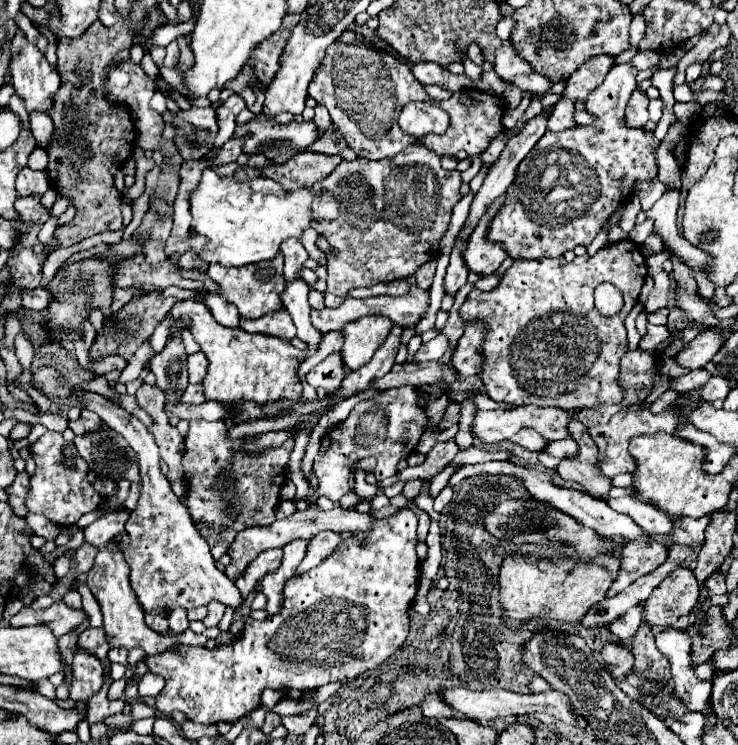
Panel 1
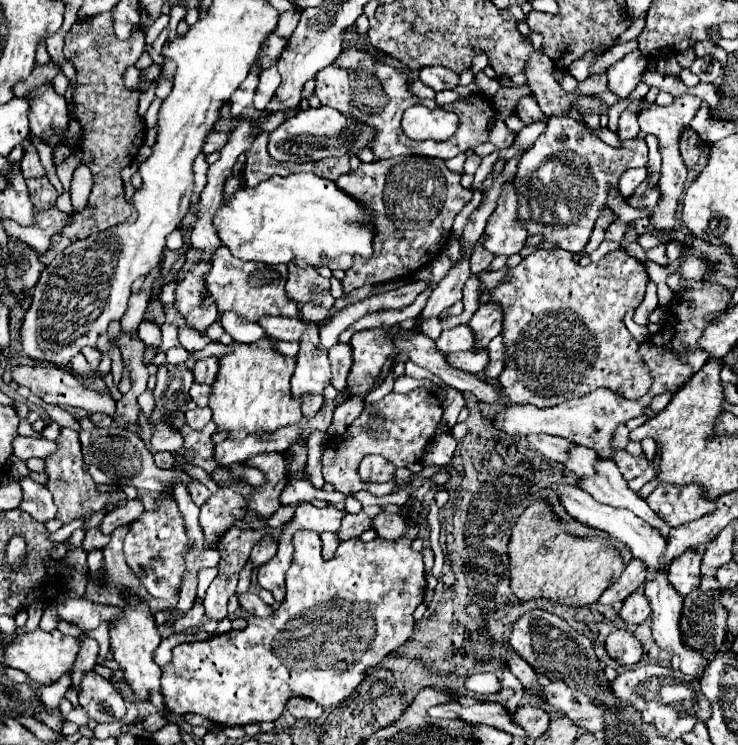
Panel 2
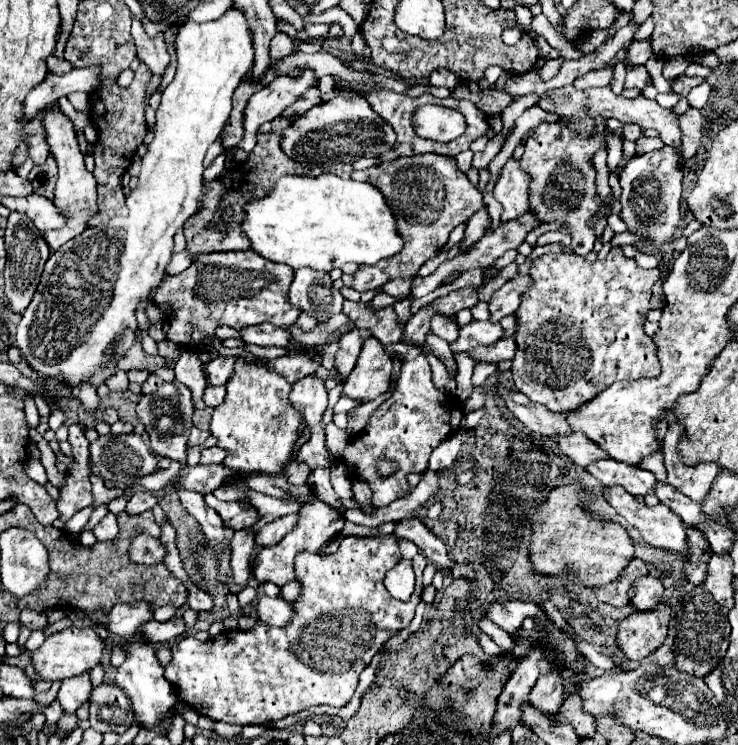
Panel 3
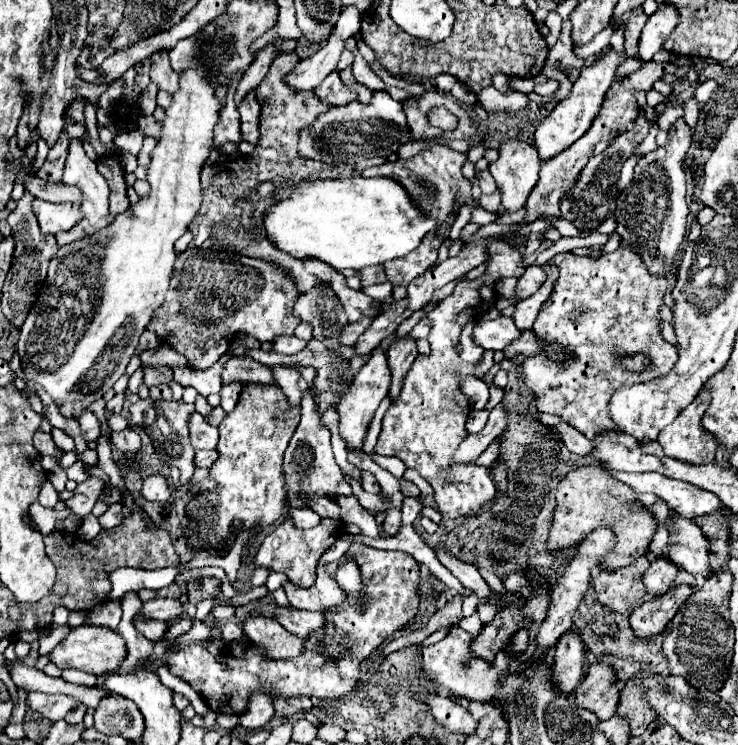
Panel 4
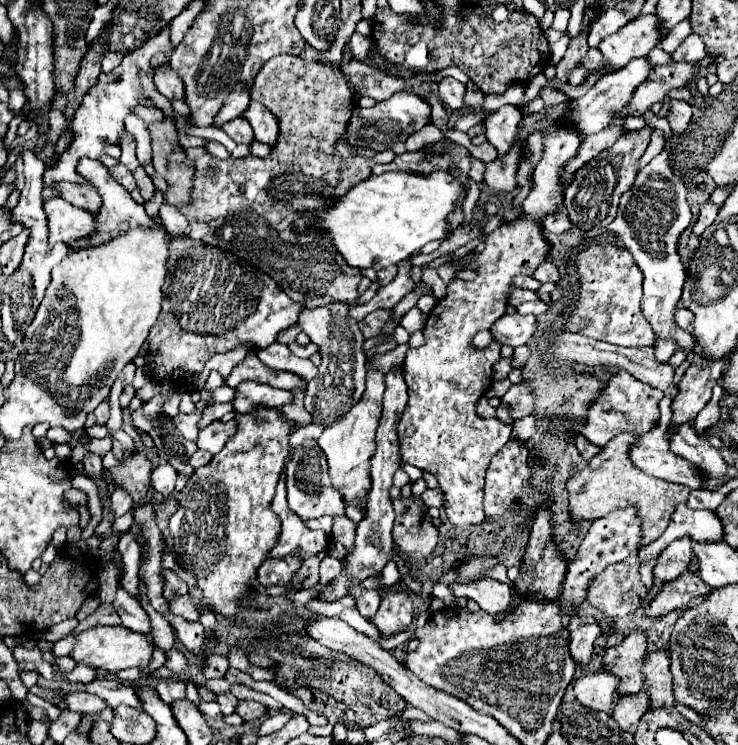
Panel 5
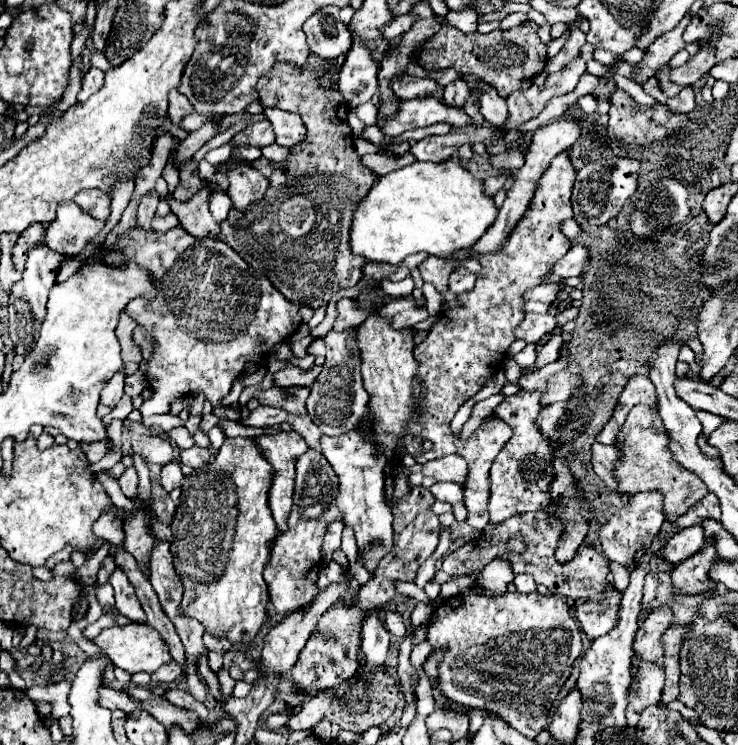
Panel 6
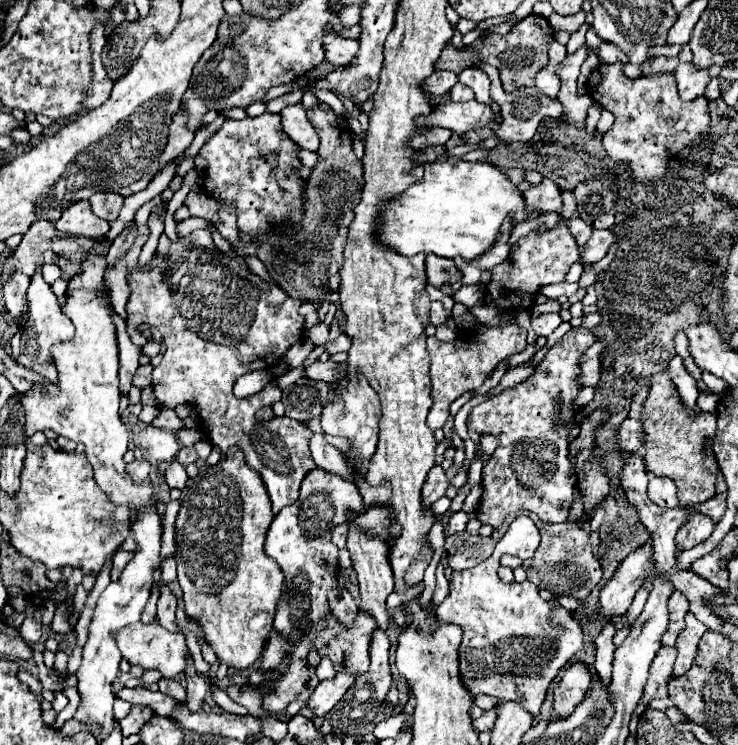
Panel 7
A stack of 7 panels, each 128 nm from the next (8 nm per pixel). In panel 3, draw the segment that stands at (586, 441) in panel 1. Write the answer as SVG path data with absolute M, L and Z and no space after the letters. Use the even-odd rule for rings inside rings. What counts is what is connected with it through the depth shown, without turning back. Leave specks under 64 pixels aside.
M610 486L610 488L604 488L602 492L604 492L606 502L608 502L620 516L624 516L624 518L628 520L628 524L634 526L650 546L666 548L666 550L672 550L672 552L684 556L684 552L686 552L686 526L684 526L684 522L682 522L670 508L666 508L664 504L646 506L644 502L638 502L632 494L628 494L622 486Z

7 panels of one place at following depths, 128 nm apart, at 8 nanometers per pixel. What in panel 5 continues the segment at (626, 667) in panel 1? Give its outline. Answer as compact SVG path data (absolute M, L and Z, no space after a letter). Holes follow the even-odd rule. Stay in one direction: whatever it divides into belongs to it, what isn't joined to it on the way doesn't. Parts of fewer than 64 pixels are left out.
M688 572L672 580L672 584L664 584L656 598L644 608L644 614L650 618L658 618L670 614L672 610L684 610L694 598L706 596L708 590L710 588L696 576L696 572Z

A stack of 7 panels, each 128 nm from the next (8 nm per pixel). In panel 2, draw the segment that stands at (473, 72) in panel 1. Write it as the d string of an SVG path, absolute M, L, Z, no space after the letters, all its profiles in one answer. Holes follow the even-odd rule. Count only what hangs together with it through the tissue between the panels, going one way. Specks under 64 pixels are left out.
M478 72L478 74L474 76L474 82L476 82L476 86L480 88L480 92L484 92L486 96L494 96L494 94L500 90L498 80L488 78L484 72Z

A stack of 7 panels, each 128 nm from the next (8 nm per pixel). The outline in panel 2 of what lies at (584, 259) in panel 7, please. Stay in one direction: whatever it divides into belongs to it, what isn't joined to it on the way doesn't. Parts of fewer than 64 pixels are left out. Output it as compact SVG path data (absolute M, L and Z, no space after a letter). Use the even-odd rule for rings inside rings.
M492 302L482 304L474 312L468 326L470 326L472 334L474 334L474 348L484 350L488 346L488 342L500 334L500 328L502 328L502 324L500 324L500 308L496 308Z

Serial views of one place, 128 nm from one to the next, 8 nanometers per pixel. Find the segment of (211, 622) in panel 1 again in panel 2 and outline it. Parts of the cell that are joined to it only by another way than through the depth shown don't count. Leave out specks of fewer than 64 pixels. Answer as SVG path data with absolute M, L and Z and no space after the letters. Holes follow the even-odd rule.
M264 526L264 528L252 528L252 530L230 528L230 530L224 534L224 540L220 540L220 548L218 548L218 552L222 554L222 560L220 560L220 564L218 564L218 576L216 576L216 580L210 584L210 588L208 588L208 592L206 592L204 600L202 600L202 604L204 604L204 608L206 608L206 616L208 616L210 620L220 622L222 618L226 618L228 598L232 596L232 592L234 592L236 586L238 586L238 574L240 574L240 570L246 566L248 556L250 556L250 550L252 550L258 542L262 542L264 538L274 538L274 540L278 540L280 534L282 534L282 526L278 526L278 528Z

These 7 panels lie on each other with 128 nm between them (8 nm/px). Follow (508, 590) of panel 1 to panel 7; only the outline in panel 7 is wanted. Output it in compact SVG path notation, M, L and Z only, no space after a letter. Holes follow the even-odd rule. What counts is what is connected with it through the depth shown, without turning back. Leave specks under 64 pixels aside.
M660 372L652 378L650 394L644 400L644 466L654 476L670 478L678 488L678 504L690 508L710 500L716 494L716 456L712 452L712 436L716 434L716 416L700 412L692 416L668 372Z

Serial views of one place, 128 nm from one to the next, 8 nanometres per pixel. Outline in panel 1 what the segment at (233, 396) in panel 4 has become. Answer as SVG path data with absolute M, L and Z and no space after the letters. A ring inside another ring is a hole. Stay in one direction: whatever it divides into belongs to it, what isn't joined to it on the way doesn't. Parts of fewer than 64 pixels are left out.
M188 384L188 388L184 390L184 394L182 394L182 402L190 402L190 404L202 404L206 398L204 398L204 394L202 394L202 388L200 388L200 384Z

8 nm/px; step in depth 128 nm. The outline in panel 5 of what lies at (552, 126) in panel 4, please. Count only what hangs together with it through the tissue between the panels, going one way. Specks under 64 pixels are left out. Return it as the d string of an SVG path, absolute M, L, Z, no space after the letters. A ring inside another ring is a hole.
M638 16L636 20L628 22L624 28L606 36L598 50L602 52L604 66L590 70L598 74L610 74L624 68L630 60L642 58L648 54L660 40L656 40L656 16ZM566 114L558 116L558 122L562 126L556 132L546 132L542 136L544 152L534 168L532 178L536 180L536 188L530 190L528 198L522 202L524 206L524 216L512 224L502 224L494 232L486 236L486 250L474 260L478 260L480 268L474 280L462 280L460 284L448 284L448 294L436 304L436 308L430 312L428 322L424 326L424 346L420 348L410 348L404 358L404 378L408 384L408 404L406 410L396 426L398 432L398 444L400 444L400 460L406 464L412 464L420 468L422 472L430 472L438 480L438 488L444 494L444 512L450 524L456 526L476 526L484 522L484 474L488 470L490 458L510 440L510 426L498 424L496 418L482 420L476 414L476 404L478 400L486 394L486 390L492 384L492 366L500 360L500 344L490 344L484 350L472 348L472 338L480 330L488 330L500 316L506 314L506 304L508 296L512 292L512 278L518 274L532 274L544 260L550 250L548 242L542 236L542 218L550 212L558 212L562 208L562 192L560 188L560 168L572 156L576 156L584 134L578 130L576 122L568 118Z

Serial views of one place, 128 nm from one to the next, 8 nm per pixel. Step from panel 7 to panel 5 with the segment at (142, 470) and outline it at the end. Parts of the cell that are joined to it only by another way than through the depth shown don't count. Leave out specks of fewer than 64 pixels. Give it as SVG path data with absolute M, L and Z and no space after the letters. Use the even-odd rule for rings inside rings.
M116 488L110 496L110 512L114 512L114 516L124 516L130 508L132 508L132 498L128 492L124 492L122 488Z

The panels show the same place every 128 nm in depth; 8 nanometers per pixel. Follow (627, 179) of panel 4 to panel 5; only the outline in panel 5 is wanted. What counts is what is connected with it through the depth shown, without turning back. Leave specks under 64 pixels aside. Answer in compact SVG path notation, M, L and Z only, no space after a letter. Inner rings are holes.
M656 129L652 133L649 145L639 161L638 169L641 169L649 164L650 160L652 160L652 158L654 158L662 151L664 144L665 139L663 136L663 132L659 129Z

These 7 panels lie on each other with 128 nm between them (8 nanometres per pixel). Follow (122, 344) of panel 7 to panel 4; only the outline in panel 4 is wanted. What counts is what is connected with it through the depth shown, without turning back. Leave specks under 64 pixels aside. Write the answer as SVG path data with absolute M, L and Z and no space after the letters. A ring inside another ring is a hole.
M80 414L80 432L86 442L94 442L100 436L100 422L94 414Z

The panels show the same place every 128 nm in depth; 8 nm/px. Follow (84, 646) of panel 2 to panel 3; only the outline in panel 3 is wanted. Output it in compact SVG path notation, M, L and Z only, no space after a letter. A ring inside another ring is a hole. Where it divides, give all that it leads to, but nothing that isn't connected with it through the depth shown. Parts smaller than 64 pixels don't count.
M82 672L74 678L64 680L60 686L60 692L58 692L58 700L64 708L64 712L76 712L88 700L90 690L92 690L92 682L90 682L88 672Z

